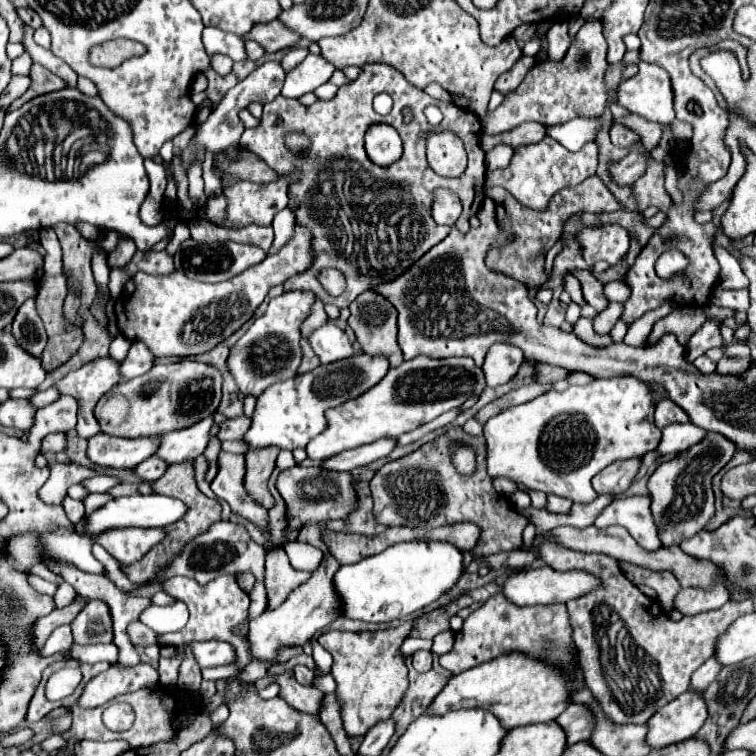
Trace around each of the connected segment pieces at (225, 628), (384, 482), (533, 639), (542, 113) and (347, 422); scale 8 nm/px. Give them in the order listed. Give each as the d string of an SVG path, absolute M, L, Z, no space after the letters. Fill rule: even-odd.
M224 574L224 576L214 578L212 582L208 582L204 586L198 584L196 580L186 578L186 576L174 576L174 578L168 578L164 582L164 592L176 596L178 600L184 600L184 604L190 610L190 620L180 632L160 636L160 644L162 646L176 646L176 644L186 644L186 642L202 642L202 640L224 640L224 642L232 644L236 648L236 654L238 654L238 664L202 668L202 678L210 680L210 682L218 682L218 680L224 680L228 676L236 676L236 674L240 674L240 670L246 664L250 664L250 660L252 660L250 642L246 640L246 636L234 634L234 628L248 618L248 606L250 606L250 598L238 586L236 576Z
M456 428L448 430L436 442L424 444L422 448L400 460L384 464L374 474L370 490L378 522L390 526L410 526L410 528L420 524L426 524L426 528L436 528L454 522L474 522L482 528L482 536L472 554L490 556L498 552L518 550L522 544L522 530L526 528L528 522L518 512L512 512L512 504L494 490L492 478L486 474L484 444L474 444L476 450L474 474L460 476L460 472L452 464L452 456L446 456L446 442L454 440L458 440ZM414 472L418 472L416 478Z
M494 594L464 620L460 632L456 632L454 648L448 654L440 656L440 664L452 674L460 674L464 670L470 670L482 662L488 662L512 650L528 652L540 660L546 660L548 664L570 668L574 664L574 654L572 654L574 640L572 640L572 628L570 628L566 606L552 604L552 606L522 608L506 602L502 594ZM542 614L546 614L548 620L542 620Z
M588 18L584 26L578 30L572 46L568 48L562 60L536 62L528 70L522 84L514 92L510 92L494 112L486 114L486 118L482 120L484 132L502 134L524 122L554 126L579 116L598 118L604 112L608 102L606 82L604 82L604 74L608 70L606 52L608 52L608 44L604 40L602 22L598 18Z
M416 356L414 360L404 360L398 368L390 368L366 394L326 412L328 428L310 440L306 446L308 458L322 462L342 450L358 448L380 438L400 438L404 432L416 430L440 414L462 406L468 398L480 396L484 388L484 372L470 358L430 360L428 356Z

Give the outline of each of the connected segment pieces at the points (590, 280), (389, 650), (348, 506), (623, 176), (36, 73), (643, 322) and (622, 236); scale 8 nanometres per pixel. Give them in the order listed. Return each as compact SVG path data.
M576 272L574 274L580 284L582 284L582 292L584 292L584 300L596 310L602 312L608 306L608 300L604 296L604 284L598 282L594 276L590 276L588 272Z
M404 622L398 628L378 632L326 632L318 642L334 656L332 676L336 680L336 694L342 702L342 720L348 736L364 736L374 724L392 716L400 704L406 688L406 666L400 654L400 644L408 636L414 622Z
M294 466L278 476L278 490L288 504L290 528L300 528L306 522L324 524L328 520L340 520L358 508L358 494L350 472L328 472L320 466Z
M632 150L620 162L612 164L610 172L618 186L626 186L626 184L634 184L646 172L646 166L648 166L648 156L644 156L638 150Z
M34 64L34 66L32 66L30 78L32 78L32 86L26 90L26 94L22 94L18 100L14 100L14 104L8 108L8 112L14 110L14 108L18 108L18 106L22 106L22 104L26 104L28 100L32 100L32 98L38 96L38 94L48 94L48 92L62 90L64 86L68 86L62 78L58 78L56 74L52 74L50 70L46 70L46 68L40 66L40 64Z
M662 304L662 308L650 310L650 312L646 312L646 316L640 316L634 324L630 324L630 330L628 330L624 342L630 344L630 346L644 344L646 338L648 338L648 334L650 334L650 328L654 326L654 322L660 320L660 318L664 318L668 312L670 312L670 304Z
M604 226L604 228L584 228L578 234L578 240L584 250L584 260L594 264L606 260L615 265L628 254L630 236L622 226Z

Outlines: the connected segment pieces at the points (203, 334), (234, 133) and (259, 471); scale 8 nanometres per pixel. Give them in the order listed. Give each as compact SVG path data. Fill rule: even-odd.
M296 224L292 238L276 254L268 254L260 264L246 268L246 272L226 282L204 284L186 278L178 270L166 276L138 272L126 282L120 304L116 302L120 332L132 342L144 342L156 356L194 356L208 352L254 316L272 286L306 272L314 260L316 252L310 230Z
M264 62L262 66L258 66L246 80L238 82L234 88L230 88L226 92L226 96L222 98L222 102L218 106L214 106L214 110L210 112L208 120L206 122L200 122L196 126L196 134L194 134L194 146L196 146L196 152L202 150L202 152L212 152L212 154L218 154L218 152L224 152L228 146L232 144L238 144L242 132L244 132L244 124L242 120L238 118L238 112L244 110L246 106L250 106L252 102L258 102L258 104L266 104L270 100L274 100L280 90L282 90L282 84L284 84L284 70L280 66L280 62Z
M262 448L260 452L246 454L246 490L252 492L254 498L266 508L274 506L274 498L268 490L268 480L276 468L278 452L278 448Z

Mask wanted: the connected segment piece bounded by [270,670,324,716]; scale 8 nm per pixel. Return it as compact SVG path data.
M286 670L282 674L272 674L270 676L270 682L278 684L280 692L278 696L282 700L286 700L292 708L296 708L298 712L306 712L310 716L318 716L318 708L320 708L320 702L322 700L322 692L312 688L312 686L302 686L294 680L294 672L292 670Z

